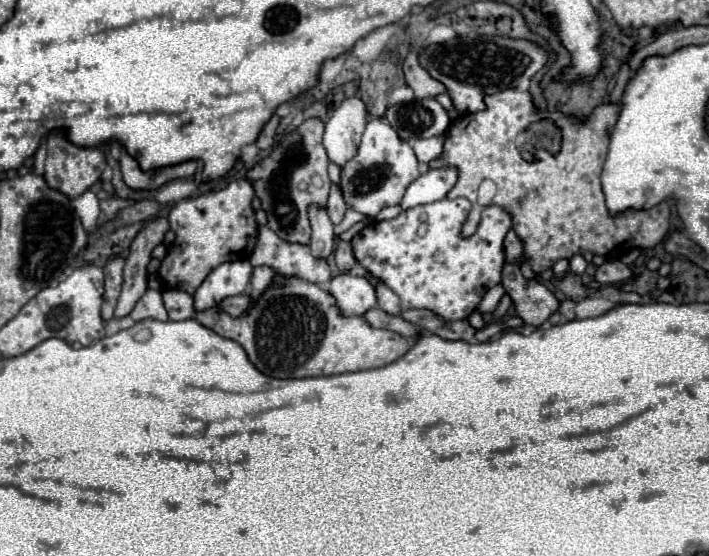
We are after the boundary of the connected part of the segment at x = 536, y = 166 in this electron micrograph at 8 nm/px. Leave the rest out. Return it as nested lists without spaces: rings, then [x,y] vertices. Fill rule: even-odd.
[[[518,89],[488,95],[484,101],[488,105],[486,111],[462,115],[450,125],[442,157],[430,163],[430,167],[450,165],[460,171],[458,183],[448,193],[448,199],[464,197],[474,203],[462,227],[464,237],[470,237],[476,225],[476,189],[482,179],[492,179],[498,187],[494,203],[510,215],[512,227],[522,239],[524,253],[536,275],[552,267],[558,259],[570,259],[578,251],[622,257],[634,247],[654,247],[664,239],[670,229],[670,205],[666,201],[652,209],[626,209],[616,215],[610,215],[604,203],[600,175],[608,155],[610,131],[622,109],[620,103],[602,103],[588,119],[578,119],[562,111],[540,111],[532,95]],[[540,117],[554,119],[562,129],[562,149],[556,157],[548,151],[538,151],[536,161],[528,163],[520,157],[514,139]]]

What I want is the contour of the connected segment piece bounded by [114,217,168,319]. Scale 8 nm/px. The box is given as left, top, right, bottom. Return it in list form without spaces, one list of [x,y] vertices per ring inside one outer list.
[[[158,217],[158,219],[150,221],[144,229],[140,229],[138,235],[134,237],[134,241],[130,245],[130,255],[124,265],[124,285],[122,285],[118,305],[116,305],[114,319],[122,319],[122,317],[130,315],[136,301],[144,295],[146,273],[148,273],[146,267],[152,259],[150,257],[152,249],[162,243],[166,231],[168,231],[168,219]]]

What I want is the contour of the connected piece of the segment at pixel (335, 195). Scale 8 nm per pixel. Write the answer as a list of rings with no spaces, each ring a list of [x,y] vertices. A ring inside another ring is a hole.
[[[334,183],[331,184],[326,211],[328,211],[328,217],[334,225],[338,225],[342,221],[344,211],[346,211],[346,201],[342,197],[340,187]]]

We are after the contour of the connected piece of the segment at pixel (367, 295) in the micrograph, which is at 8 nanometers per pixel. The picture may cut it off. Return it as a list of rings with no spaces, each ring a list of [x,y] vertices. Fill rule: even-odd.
[[[348,273],[330,281],[328,291],[336,297],[336,303],[344,315],[364,315],[376,307],[374,285],[366,277],[352,277]]]

